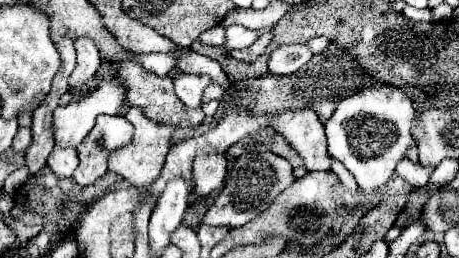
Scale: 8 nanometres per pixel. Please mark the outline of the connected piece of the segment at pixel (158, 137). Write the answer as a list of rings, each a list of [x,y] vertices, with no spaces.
[[[127,108],[125,112],[125,118],[133,124],[135,132],[133,132],[133,140],[119,148],[119,150],[111,150],[109,154],[109,170],[111,172],[117,172],[121,174],[125,180],[129,180],[135,188],[149,188],[151,182],[157,180],[157,176],[161,174],[161,168],[163,168],[163,162],[165,162],[165,156],[169,152],[169,142],[171,142],[171,136],[173,136],[173,126],[165,126],[165,124],[157,124],[153,120],[149,120],[141,108]]]

